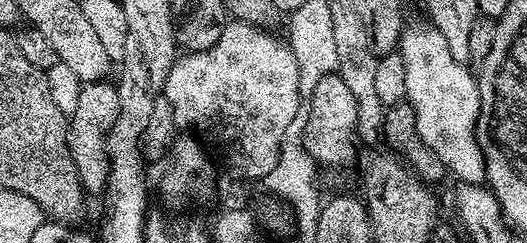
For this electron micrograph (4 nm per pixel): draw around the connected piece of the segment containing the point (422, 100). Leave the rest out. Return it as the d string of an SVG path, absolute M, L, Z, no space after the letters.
M408 23L405 28L402 29L401 42L399 45L399 51L403 58L403 64L406 67L406 103L409 103L415 114L416 130L419 133L423 142L426 142L427 146L431 147L431 150L438 155L439 160L443 162L446 171L455 176L455 180L465 184L481 184L485 180L485 156L482 154L482 150L477 142L476 126L479 114L479 88L476 80L476 75L471 71L469 72L464 63L457 61L451 54L450 46L447 45L447 40L443 34L439 33L439 30L432 24L413 24Z

